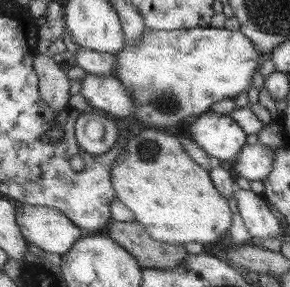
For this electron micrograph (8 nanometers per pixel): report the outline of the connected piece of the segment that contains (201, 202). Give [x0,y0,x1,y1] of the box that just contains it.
[111,128,233,245]

